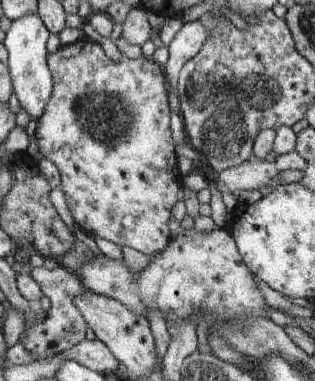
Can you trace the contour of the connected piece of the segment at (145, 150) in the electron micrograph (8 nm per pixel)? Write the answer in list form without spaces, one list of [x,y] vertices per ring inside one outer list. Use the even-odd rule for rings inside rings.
[[[86,37],[78,39],[70,45],[62,45],[56,52],[49,56],[50,70],[53,75],[53,92],[49,102],[45,106],[44,114],[36,120],[32,128],[39,150],[43,156],[50,159],[58,167],[61,176],[61,187],[64,191],[70,212],[82,230],[94,238],[105,238],[111,240],[121,247],[132,247],[138,252],[148,256],[161,253],[170,242],[170,212],[172,206],[178,200],[178,190],[180,190],[180,172],[176,166],[176,152],[174,152],[174,142],[170,136],[170,110],[168,110],[168,90],[166,90],[166,78],[160,66],[156,66],[148,56],[142,55],[140,58],[127,57],[122,55],[119,61],[112,60],[105,53],[105,49],[95,40]]]

